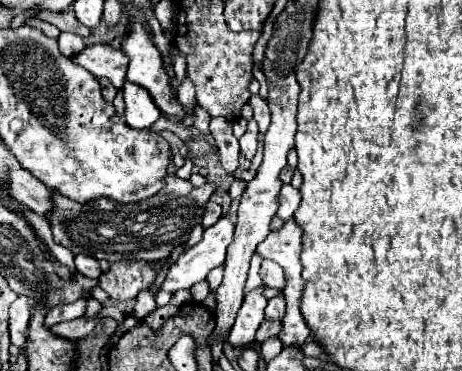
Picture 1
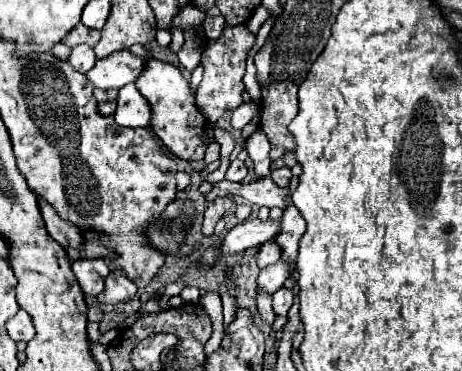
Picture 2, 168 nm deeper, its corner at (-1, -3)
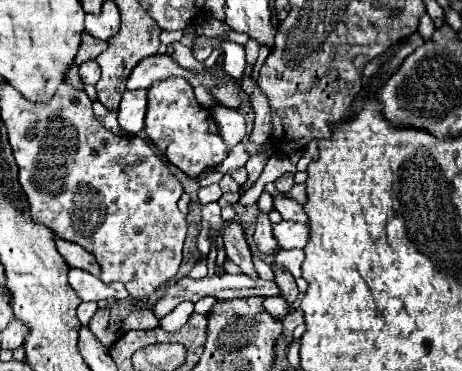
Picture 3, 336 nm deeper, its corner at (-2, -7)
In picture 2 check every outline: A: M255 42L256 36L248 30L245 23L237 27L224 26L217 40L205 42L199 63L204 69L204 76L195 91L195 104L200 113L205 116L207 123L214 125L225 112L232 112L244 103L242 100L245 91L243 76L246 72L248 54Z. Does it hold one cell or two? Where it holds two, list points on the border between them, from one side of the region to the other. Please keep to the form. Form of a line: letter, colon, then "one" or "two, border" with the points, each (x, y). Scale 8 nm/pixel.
A: one

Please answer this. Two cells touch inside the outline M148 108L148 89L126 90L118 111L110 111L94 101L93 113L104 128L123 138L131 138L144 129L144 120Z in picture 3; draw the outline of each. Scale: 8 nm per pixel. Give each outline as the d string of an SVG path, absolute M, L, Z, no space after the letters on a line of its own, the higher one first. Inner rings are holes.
M148 89L126 90L118 109L118 123L124 132L135 136L144 129L148 108Z
M94 101L92 104L93 113L95 114L97 120L103 124L104 128L113 132L117 136L123 138L131 138L128 132L124 132L118 123L118 111L110 111L101 104L101 102Z

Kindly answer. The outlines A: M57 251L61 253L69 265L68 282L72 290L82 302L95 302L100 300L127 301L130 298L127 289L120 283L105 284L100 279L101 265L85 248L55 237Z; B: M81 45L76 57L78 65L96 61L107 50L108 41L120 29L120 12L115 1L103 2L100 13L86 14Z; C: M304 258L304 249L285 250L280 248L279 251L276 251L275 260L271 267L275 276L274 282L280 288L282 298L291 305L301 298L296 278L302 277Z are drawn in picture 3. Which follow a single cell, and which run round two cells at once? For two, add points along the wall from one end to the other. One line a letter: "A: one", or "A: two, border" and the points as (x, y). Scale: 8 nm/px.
A: two, border (70, 268), (77, 267), (99, 277)
B: two, border (84, 31), (86, 30), (95, 37), (107, 41)
C: two, border (273, 266), (282, 266), (295, 279)

